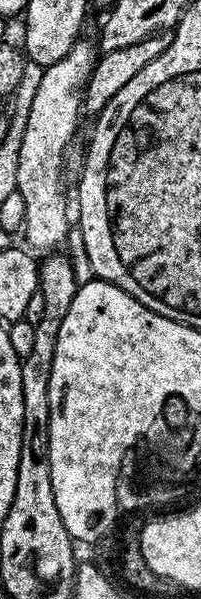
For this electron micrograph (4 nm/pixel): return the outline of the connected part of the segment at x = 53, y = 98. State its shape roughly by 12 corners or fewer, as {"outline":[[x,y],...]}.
{"outline":[[87,36],[43,67],[23,119],[23,237],[68,234],[64,153],[98,57]]}

